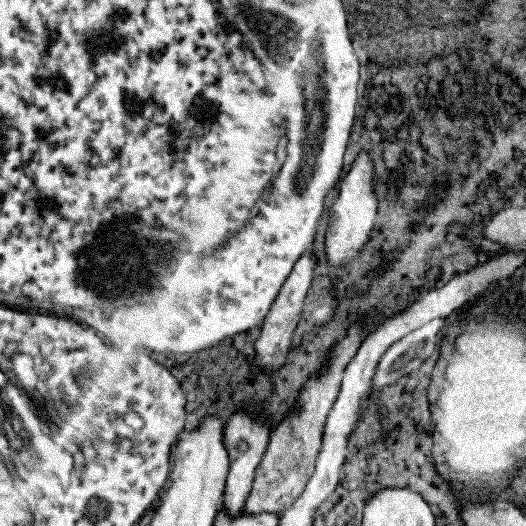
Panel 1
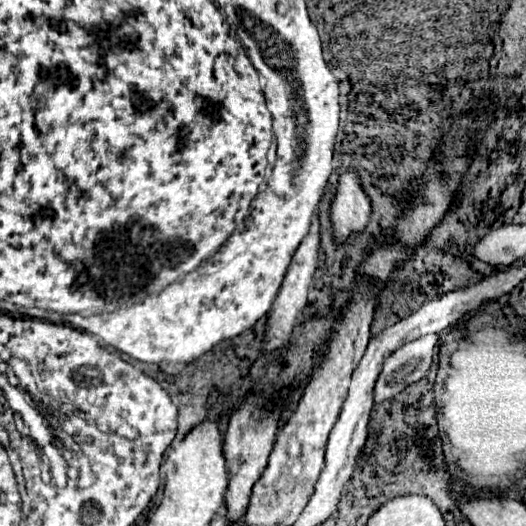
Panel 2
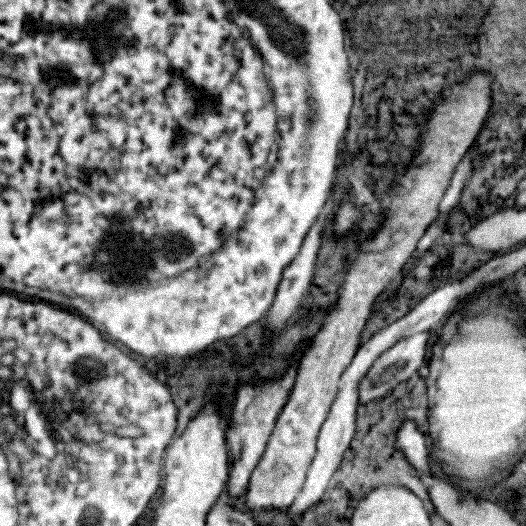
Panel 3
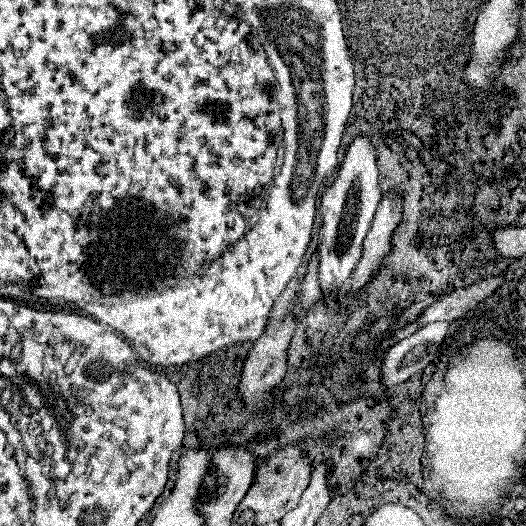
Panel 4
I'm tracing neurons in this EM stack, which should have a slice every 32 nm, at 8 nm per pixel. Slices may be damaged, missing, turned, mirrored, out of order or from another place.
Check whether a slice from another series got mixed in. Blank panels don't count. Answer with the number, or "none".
none

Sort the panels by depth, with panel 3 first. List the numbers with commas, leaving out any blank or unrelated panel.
3, 2, 1, 4

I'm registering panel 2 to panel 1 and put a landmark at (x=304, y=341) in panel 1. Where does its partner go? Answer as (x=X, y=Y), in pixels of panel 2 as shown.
(x=310, y=340)

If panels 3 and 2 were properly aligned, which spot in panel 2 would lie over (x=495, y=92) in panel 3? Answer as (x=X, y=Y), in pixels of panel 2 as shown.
(x=509, y=97)

